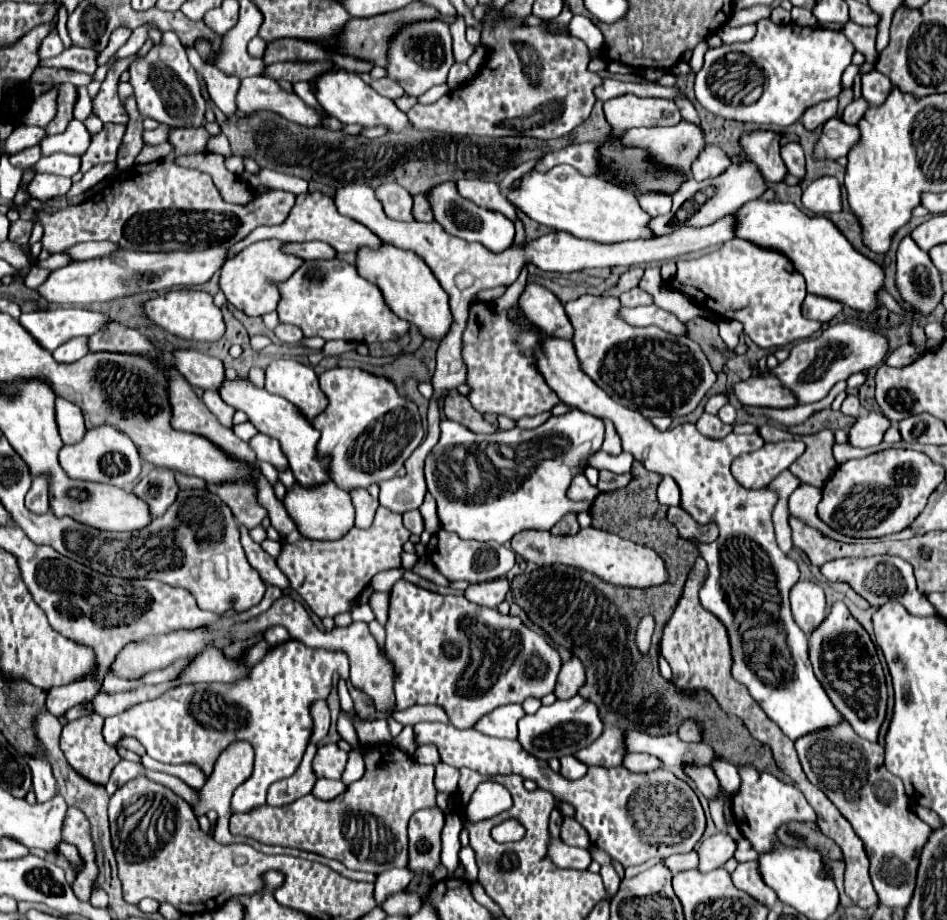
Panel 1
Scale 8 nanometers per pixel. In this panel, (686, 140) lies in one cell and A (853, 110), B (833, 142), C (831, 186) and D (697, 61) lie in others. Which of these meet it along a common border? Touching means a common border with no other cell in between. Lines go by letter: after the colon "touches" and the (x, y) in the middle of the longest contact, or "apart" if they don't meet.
A: apart
B: apart
C: apart
D: apart

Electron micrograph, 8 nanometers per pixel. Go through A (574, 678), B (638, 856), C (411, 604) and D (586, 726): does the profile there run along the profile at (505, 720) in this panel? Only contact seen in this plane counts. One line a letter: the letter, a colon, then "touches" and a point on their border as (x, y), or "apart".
A: apart
B: touches (492, 736)
C: touches (496, 707)
D: touches (517, 727)

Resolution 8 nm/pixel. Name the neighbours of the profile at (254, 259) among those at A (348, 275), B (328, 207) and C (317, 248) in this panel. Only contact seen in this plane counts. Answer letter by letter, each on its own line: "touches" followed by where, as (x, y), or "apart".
A: touches (283, 282)
B: touches (258, 241)
C: touches (290, 253)

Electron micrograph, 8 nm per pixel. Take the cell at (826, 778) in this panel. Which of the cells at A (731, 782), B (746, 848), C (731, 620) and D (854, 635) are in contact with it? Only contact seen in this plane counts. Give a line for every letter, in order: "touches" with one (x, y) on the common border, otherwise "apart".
A: apart
B: apart
C: touches (818, 730)
D: touches (855, 731)

